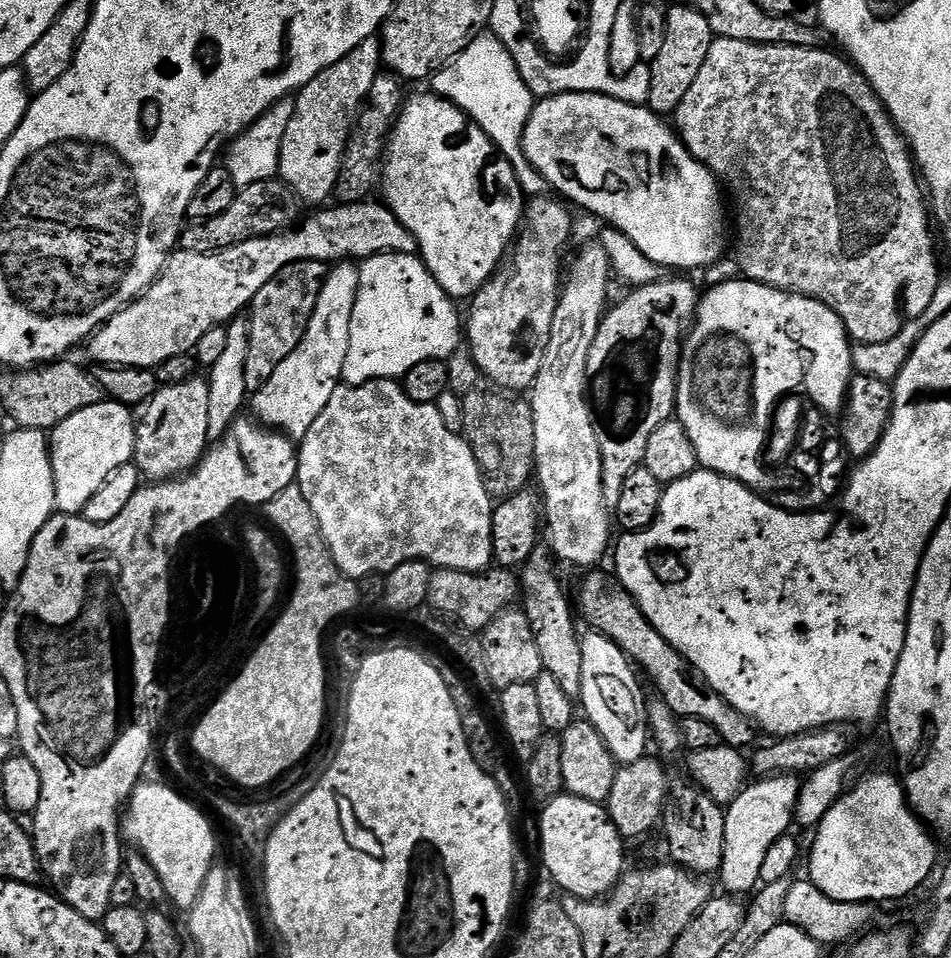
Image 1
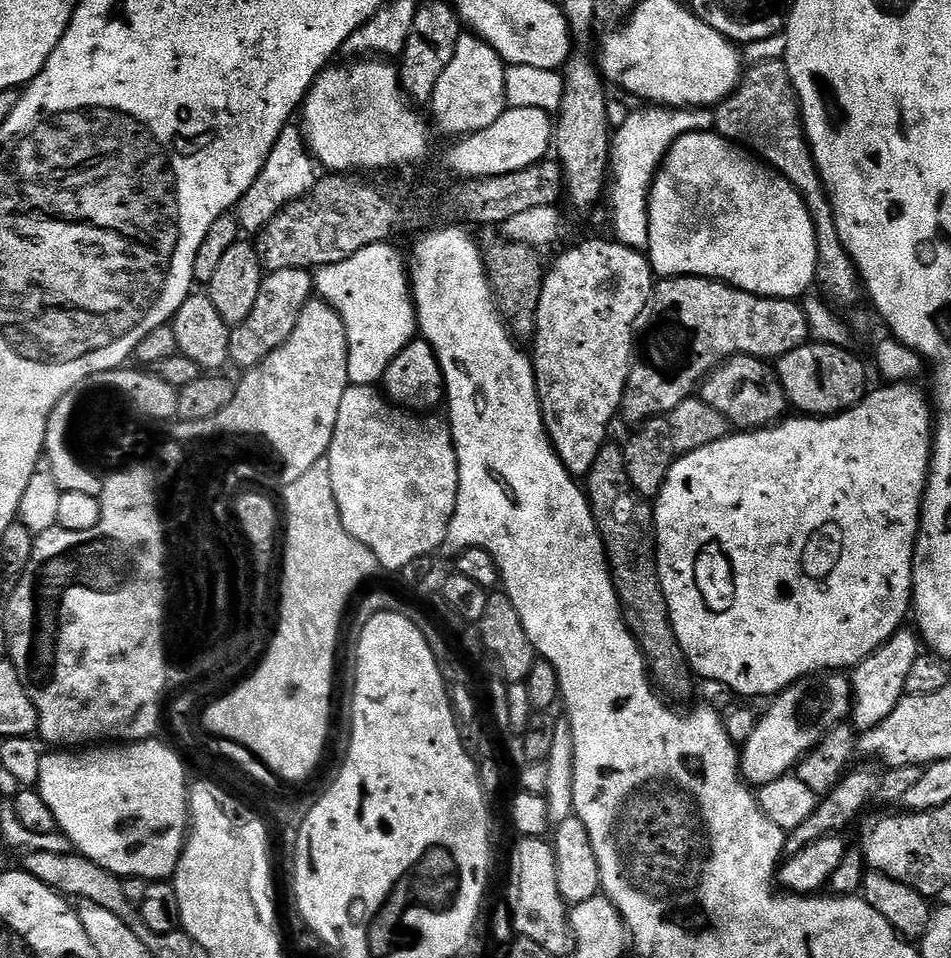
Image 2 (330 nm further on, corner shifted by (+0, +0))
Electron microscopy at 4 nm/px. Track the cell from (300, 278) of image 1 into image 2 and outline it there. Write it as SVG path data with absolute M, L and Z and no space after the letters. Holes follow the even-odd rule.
M291 268L290 270L274 270L265 275L262 286L258 286L258 298L250 309L246 322L235 325L230 331L230 350L228 359L240 370L258 366L274 350L278 350L294 334L294 326L298 326L298 318L306 310L306 306L314 298L312 292L313 273L306 268Z

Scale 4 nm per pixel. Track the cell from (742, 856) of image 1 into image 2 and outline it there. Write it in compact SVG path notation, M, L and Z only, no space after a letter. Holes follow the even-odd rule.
M901 630L895 632L882 647L851 669L853 705L850 724L857 733L869 732L871 728L890 718L890 714L894 714L894 706L898 706L898 702L906 694L906 678L921 655L922 641L919 635L915 631Z

